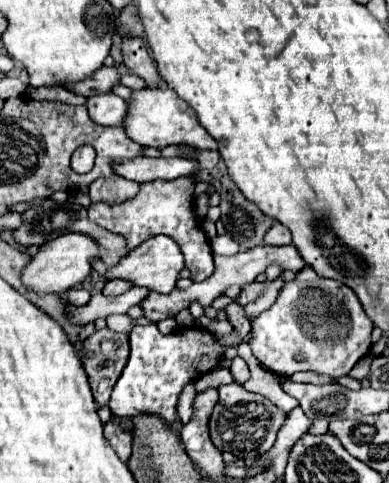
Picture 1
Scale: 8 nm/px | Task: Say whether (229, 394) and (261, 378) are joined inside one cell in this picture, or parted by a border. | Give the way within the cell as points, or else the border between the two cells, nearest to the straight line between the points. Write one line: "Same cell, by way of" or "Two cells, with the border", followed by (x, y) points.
Two cells, with the border (242, 384), (246, 391), (267, 397), (278, 409), (285, 413), (286, 417)

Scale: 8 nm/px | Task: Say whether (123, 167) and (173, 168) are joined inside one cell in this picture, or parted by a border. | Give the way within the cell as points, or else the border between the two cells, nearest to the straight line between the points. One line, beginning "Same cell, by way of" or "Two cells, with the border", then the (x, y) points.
Same cell, by way of (148, 173)

